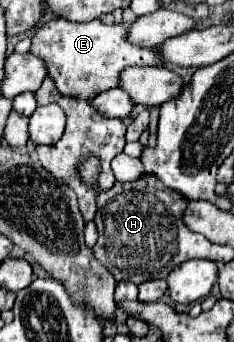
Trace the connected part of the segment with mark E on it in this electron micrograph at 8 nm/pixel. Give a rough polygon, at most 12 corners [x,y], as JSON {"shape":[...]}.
{"shape":[[45,23],[31,53],[61,95],[95,99],[125,67],[163,65],[127,25]]}

